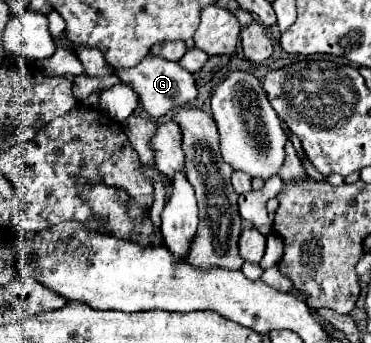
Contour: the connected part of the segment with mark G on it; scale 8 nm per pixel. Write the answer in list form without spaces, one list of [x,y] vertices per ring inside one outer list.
[[[147,54],[137,66],[121,70],[117,76],[121,78],[121,82],[129,84],[135,90],[143,110],[153,118],[165,116],[169,110],[173,110],[177,106],[185,106],[197,98],[193,74],[187,72],[185,68],[181,68],[179,62],[169,62],[169,60],[163,60],[159,56]]]

